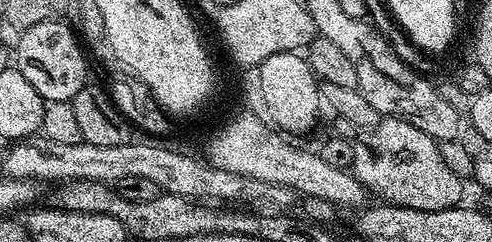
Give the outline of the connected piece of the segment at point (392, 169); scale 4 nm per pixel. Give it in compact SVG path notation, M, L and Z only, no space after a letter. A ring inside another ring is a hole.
M378 118L372 129L354 142L355 161L351 173L365 186L370 196L378 195L378 200L393 203L396 207L438 211L458 206L466 184L451 171L441 153L438 140L427 137L423 129L415 129L402 119Z

